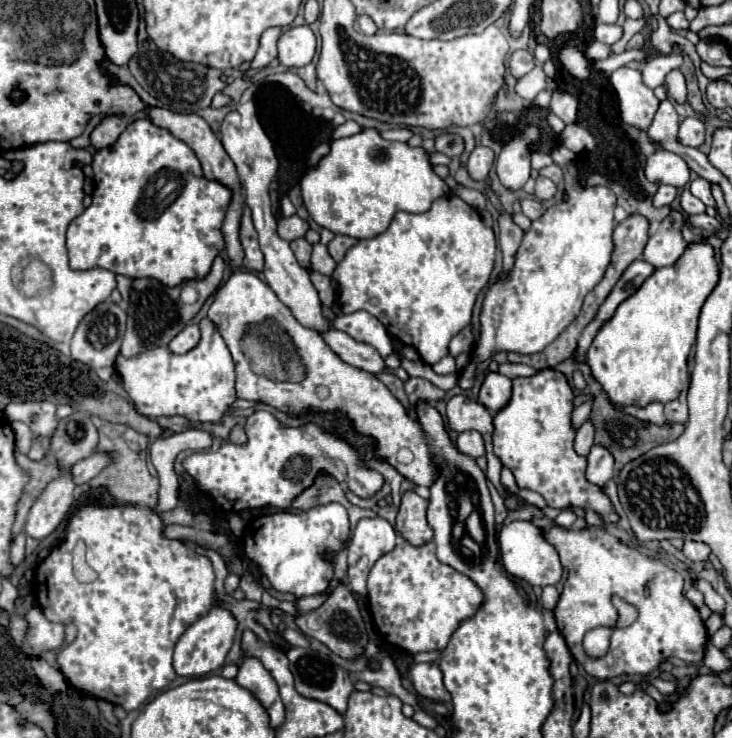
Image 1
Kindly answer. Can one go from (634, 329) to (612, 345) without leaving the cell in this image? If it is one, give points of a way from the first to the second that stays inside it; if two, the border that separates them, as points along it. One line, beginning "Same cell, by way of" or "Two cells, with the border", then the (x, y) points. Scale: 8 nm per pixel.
Same cell, by way of (624, 337)

